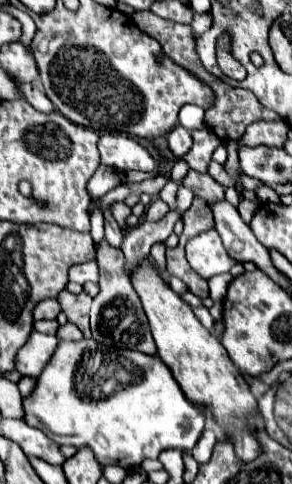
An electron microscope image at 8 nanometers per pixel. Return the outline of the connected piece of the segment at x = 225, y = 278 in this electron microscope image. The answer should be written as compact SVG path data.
M222 273L222 275L214 275L208 283L210 283L210 297L218 303L224 301L226 297L226 289L228 289L228 283L232 281L232 275L230 273Z

